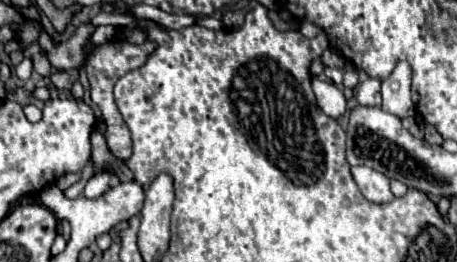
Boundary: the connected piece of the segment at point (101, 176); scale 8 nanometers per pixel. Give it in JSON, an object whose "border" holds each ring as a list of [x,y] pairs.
{"border":[[[100,171],[96,173],[84,187],[84,197],[88,199],[96,199],[100,195],[104,195],[108,189],[110,189],[110,179],[112,179],[112,173],[108,171]]]}

